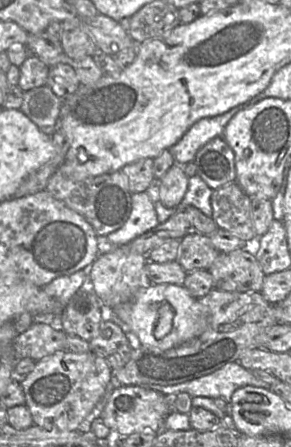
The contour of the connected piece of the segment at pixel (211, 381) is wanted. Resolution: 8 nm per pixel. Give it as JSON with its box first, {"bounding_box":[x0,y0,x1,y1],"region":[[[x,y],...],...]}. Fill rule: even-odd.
{"bounding_box":[144,362,270,420],"region":[[[238,362],[229,363],[209,375],[189,382],[172,386],[149,385],[144,388],[165,396],[186,393],[192,397],[193,408],[203,408],[221,420],[226,415],[216,407],[214,399],[222,398],[229,406],[233,393],[245,386],[270,390],[268,384],[257,379],[251,371],[244,369]]]}

